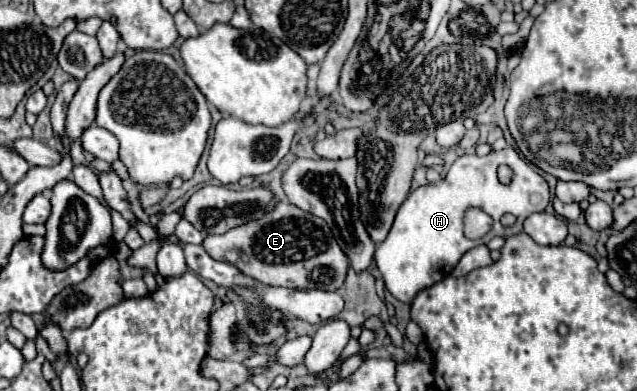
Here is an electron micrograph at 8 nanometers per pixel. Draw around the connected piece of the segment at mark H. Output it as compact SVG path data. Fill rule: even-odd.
M513 148L489 152L487 156L463 154L459 156L447 176L437 184L425 184L413 190L401 204L393 228L383 244L375 250L377 268L385 280L385 288L401 302L411 302L417 292L433 286L451 274L457 260L473 246L487 244L493 236L513 236L523 230L523 220L533 212L543 212L551 202L549 184L539 176ZM499 166L509 166L513 178L509 184L501 184L497 178ZM469 206L485 210L493 218L493 228L481 240L469 240L463 234L463 212ZM509 212L517 220L513 226L503 226L501 216Z

